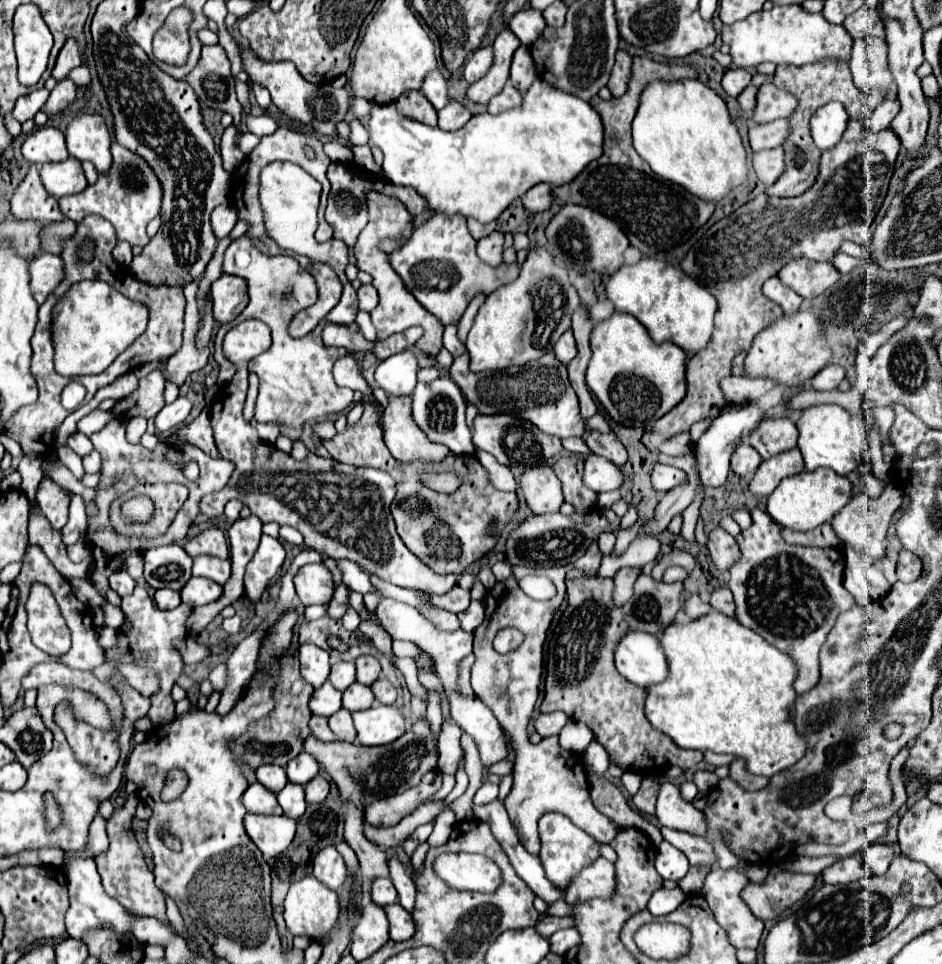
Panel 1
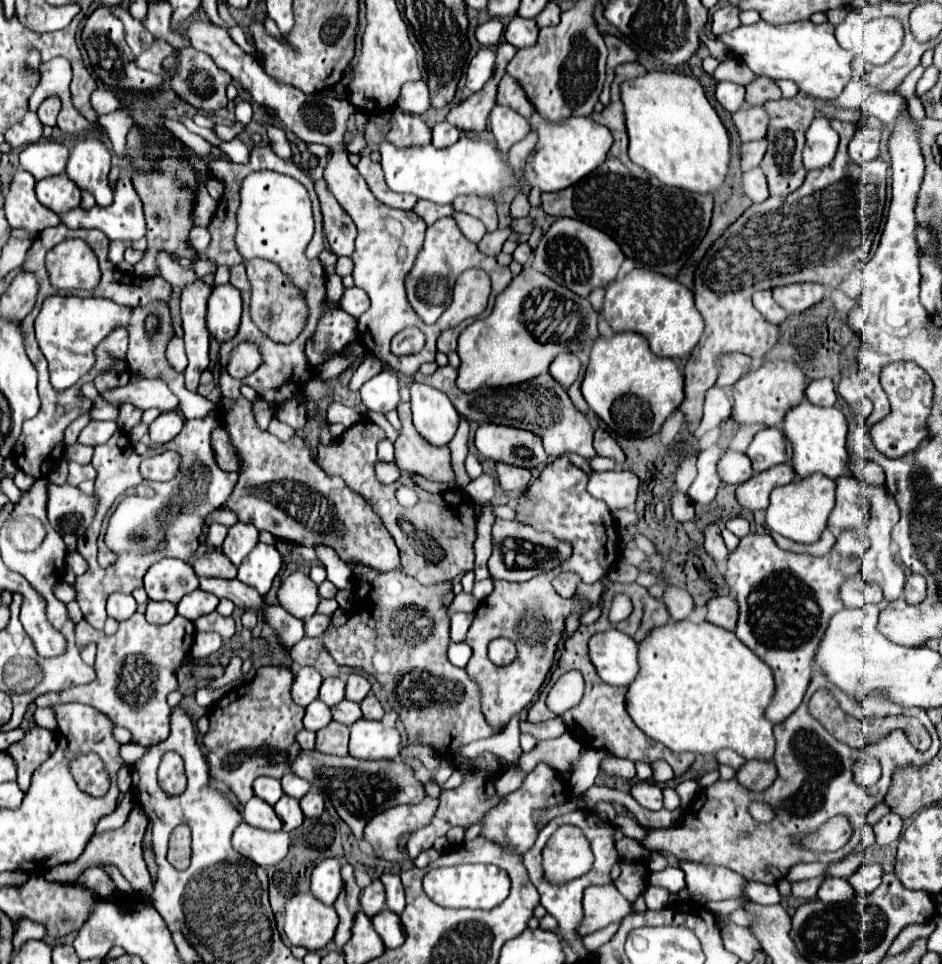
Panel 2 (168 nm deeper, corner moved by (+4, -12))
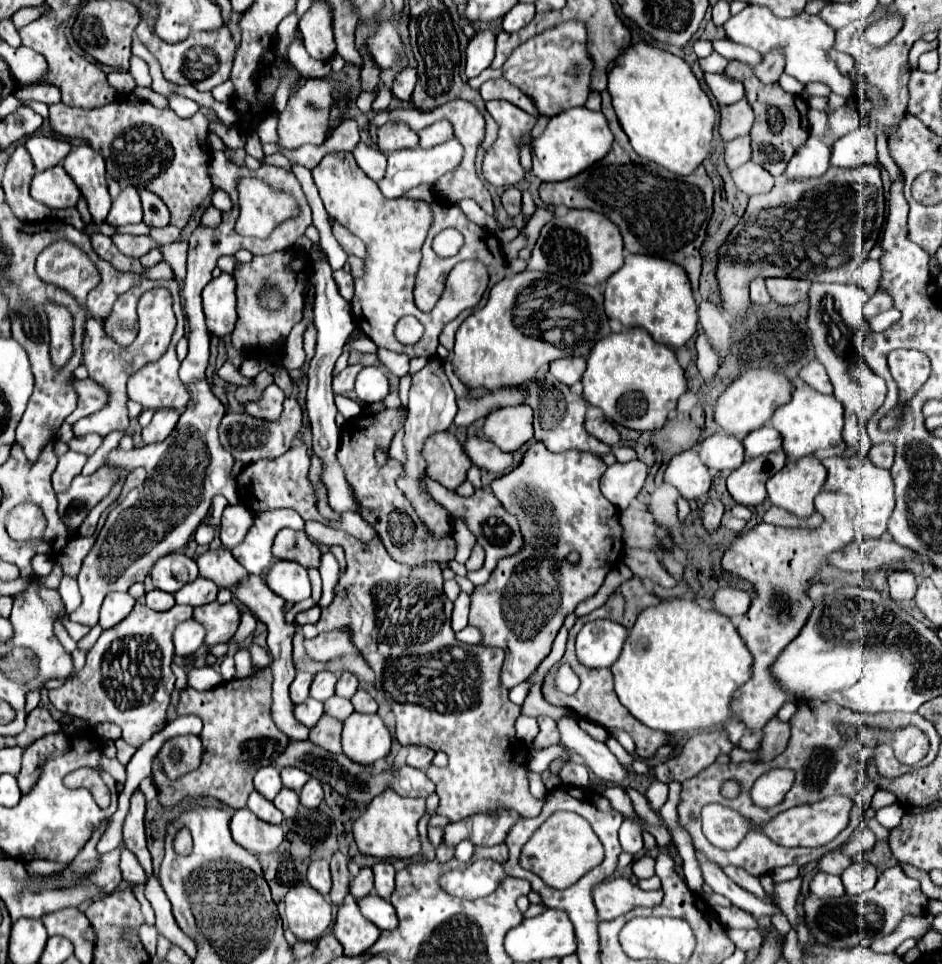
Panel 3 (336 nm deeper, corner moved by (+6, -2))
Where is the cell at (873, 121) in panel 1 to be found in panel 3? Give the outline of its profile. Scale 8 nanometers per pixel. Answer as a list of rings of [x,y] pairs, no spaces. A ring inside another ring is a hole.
[[[867,126],[841,136],[831,150],[831,164],[837,168],[859,168],[863,164],[873,164],[875,160],[875,132]]]

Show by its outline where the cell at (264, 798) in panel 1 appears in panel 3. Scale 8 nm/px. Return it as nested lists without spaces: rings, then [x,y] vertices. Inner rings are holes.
[[[251,792],[249,800],[247,800],[247,808],[257,816],[263,818],[263,822],[269,824],[281,824],[283,822],[283,814],[275,808],[273,802],[269,802],[265,796],[261,796],[259,792]]]

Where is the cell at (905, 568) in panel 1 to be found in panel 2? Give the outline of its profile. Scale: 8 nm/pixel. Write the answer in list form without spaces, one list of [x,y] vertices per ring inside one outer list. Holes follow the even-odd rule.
[[[909,574],[907,576],[903,598],[909,604],[919,604],[925,598],[925,578],[921,574]]]

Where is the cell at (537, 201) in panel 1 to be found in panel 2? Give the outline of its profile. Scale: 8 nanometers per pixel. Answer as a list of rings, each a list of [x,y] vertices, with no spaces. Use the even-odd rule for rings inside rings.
[[[517,194],[515,196],[515,200],[513,200],[513,204],[511,204],[511,216],[513,218],[525,218],[527,214],[529,214],[529,200],[527,200],[527,196],[525,194]]]

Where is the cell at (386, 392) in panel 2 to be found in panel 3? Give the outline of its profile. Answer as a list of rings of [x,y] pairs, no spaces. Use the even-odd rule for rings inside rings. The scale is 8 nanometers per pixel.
[[[377,366],[363,368],[355,382],[355,394],[363,404],[373,404],[377,400],[383,400],[389,394],[389,380],[383,368]]]

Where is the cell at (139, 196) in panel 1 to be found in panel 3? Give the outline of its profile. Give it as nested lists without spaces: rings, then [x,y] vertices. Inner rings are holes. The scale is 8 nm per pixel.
[[[127,186],[121,190],[121,194],[117,196],[117,200],[111,206],[107,222],[111,226],[141,222],[141,200],[139,200],[139,192],[133,186]]]

